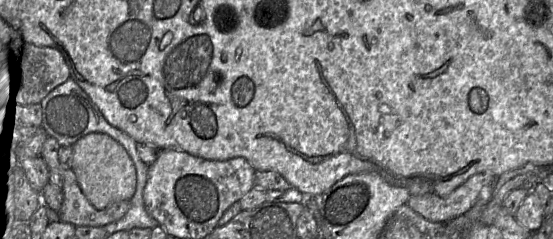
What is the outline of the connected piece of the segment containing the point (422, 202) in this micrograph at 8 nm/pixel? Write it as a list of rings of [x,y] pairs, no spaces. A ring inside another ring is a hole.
[[[479,173],[468,178],[446,197],[431,193],[410,195],[407,205],[431,222],[446,223],[466,213],[477,201],[484,186],[493,186],[498,176]]]

